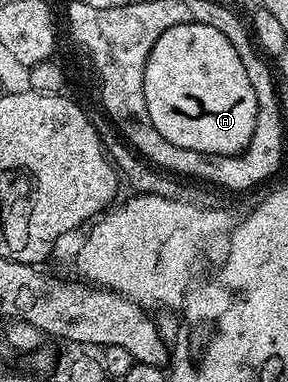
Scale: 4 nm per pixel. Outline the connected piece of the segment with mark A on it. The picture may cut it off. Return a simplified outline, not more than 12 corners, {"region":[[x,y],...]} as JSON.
{"region":[[171,26],[145,67],[167,142],[237,156],[256,94],[213,26]]}

